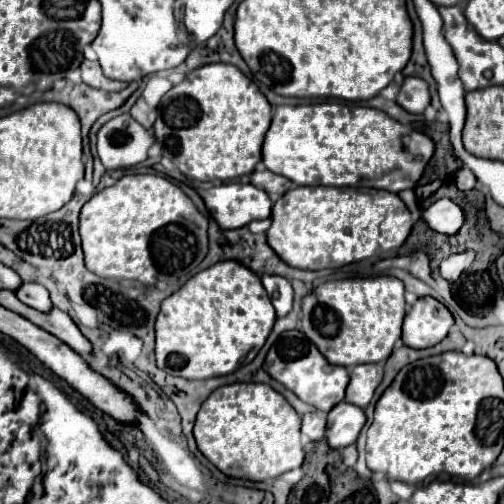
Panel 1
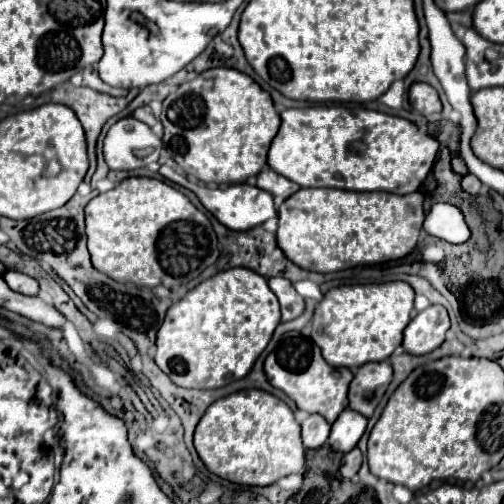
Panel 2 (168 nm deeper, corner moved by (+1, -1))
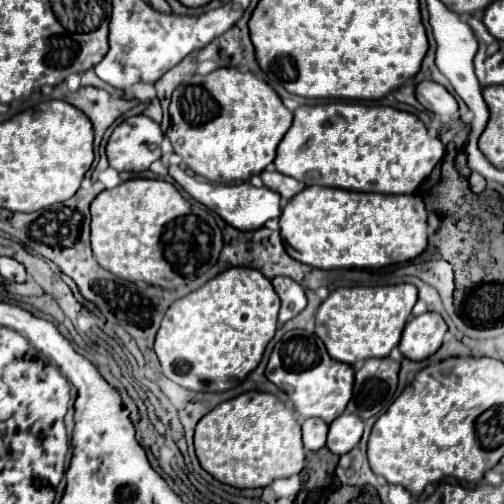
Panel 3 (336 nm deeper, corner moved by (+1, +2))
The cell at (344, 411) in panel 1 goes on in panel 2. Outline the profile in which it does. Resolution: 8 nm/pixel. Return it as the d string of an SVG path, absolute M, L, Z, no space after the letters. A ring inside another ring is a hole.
M353 409L341 411L341 415L331 425L331 435L329 435L331 449L349 453L365 433L365 427L367 427L367 419L363 415L359 415Z

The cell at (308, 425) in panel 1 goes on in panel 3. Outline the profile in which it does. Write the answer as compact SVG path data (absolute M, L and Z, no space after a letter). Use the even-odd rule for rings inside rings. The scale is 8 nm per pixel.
M307 418L301 424L303 428L303 446L307 450L321 450L325 446L325 438L327 438L327 424L321 418Z

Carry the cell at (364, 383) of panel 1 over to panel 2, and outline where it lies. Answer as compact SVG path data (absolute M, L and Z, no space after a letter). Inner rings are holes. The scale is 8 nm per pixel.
M389 361L365 363L363 367L359 367L357 375L349 385L349 409L365 417L371 417L377 403L385 395L391 377L393 377L393 369Z

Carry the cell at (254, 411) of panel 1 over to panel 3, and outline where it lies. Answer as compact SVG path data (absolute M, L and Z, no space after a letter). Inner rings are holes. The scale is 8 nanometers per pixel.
M245 392L215 406L195 428L195 454L203 470L235 488L265 488L277 478L289 478L305 467L301 426L293 410L267 392Z

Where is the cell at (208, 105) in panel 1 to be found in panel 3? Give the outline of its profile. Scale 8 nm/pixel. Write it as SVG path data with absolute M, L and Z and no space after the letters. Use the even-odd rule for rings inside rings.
M217 68L215 72L201 76L187 76L173 92L171 106L171 126L167 138L173 150L183 158L183 164L195 174L207 178L209 182L247 182L251 176L261 174L277 154L277 144L291 128L293 114L285 108L277 92L253 72L239 72L233 68Z

